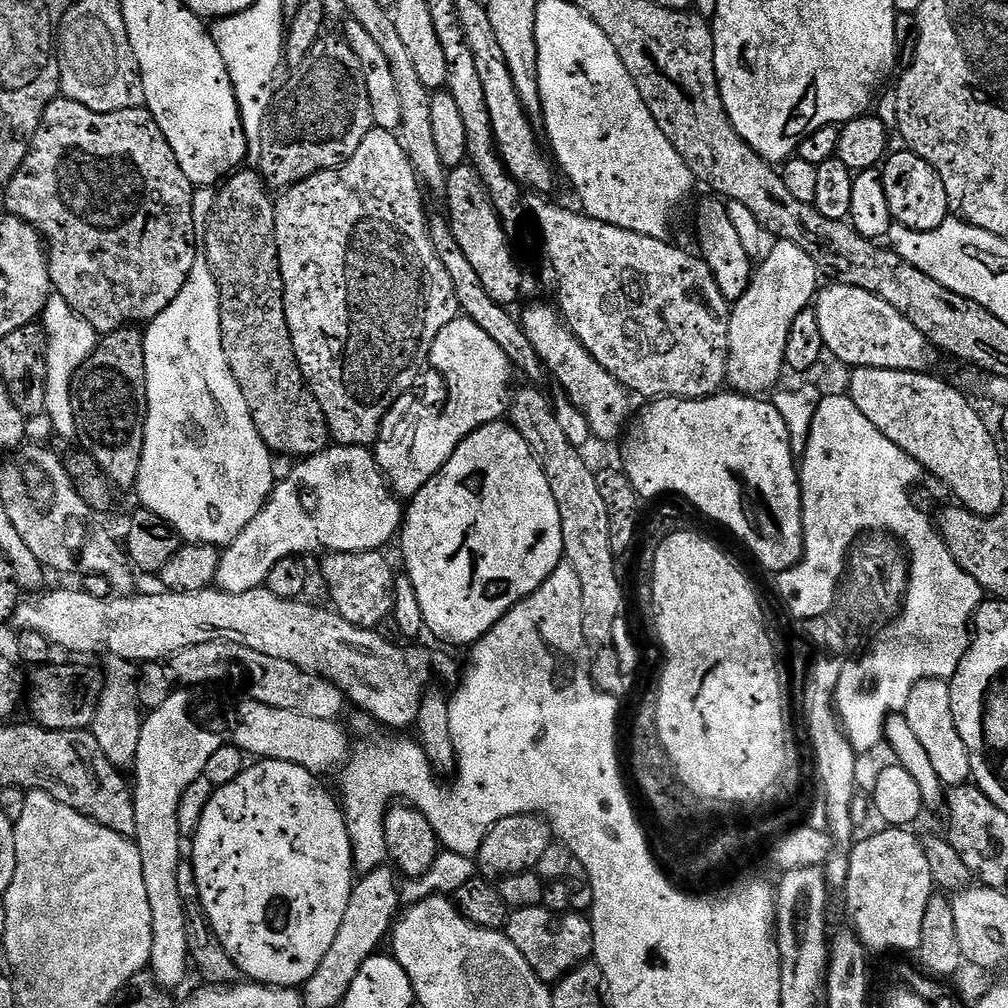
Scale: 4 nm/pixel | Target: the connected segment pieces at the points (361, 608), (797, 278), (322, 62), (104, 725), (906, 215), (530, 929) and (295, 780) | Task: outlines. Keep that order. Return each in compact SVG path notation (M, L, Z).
M383 551L379 552L329 552L320 564L324 584L328 587L331 607L346 622L359 628L375 629L382 618L392 615L394 606L394 582L397 573L392 572Z
M777 240L770 258L755 265L752 285L731 305L728 318L726 380L735 391L745 396L760 396L771 393L780 384L780 375L786 372L784 355L790 326L794 318L815 301L818 295L816 280L814 258L810 258L802 246L789 240Z
M325 34L312 47L310 54L301 64L295 65L292 80L279 85L272 99L266 122L262 122L262 138L258 171L264 177L265 184L272 190L283 190L310 178L315 172L338 168L362 146L362 138L372 127L372 107L370 94L358 58L350 46L339 35Z
M105 655L103 659L100 701L90 731L94 738L98 738L98 746L102 746L102 754L110 758L114 767L128 770L136 762L138 738L142 734L145 717L139 702L138 668L135 663L124 660L120 656Z
M907 150L895 152L882 164L885 196L893 221L915 232L929 232L942 226L950 216L946 186L942 186L942 178L918 154Z
M518 908L509 915L506 935L530 962L534 974L552 986L564 979L573 968L592 956L592 921L587 915L573 912L551 912L549 908Z
M260 760L253 763L253 766L245 767L242 774L238 774L238 778L234 778L234 782L226 782L226 786L215 789L213 791L210 802L206 802L206 810L202 810L202 822L198 822L198 830L195 836L191 837L190 844L192 844L192 857L190 863L193 866L194 874L197 878L198 894L201 898L201 904L205 910L205 916L208 919L209 925L214 934L217 936L218 941L225 947L226 954L234 962L234 966L239 970L241 977L247 978L249 981L257 984L273 984L279 988L295 988L299 989L305 984L307 980L314 974L314 970L318 970L318 962L322 962L322 958L326 958L326 950L330 950L331 944L334 943L334 938L338 934L338 926L342 926L342 918L346 915L346 902L350 902L350 894L352 893L352 886L354 883L354 865L352 863L352 843L350 842L350 834L348 827L344 821L344 809L338 803L337 797L332 796L319 784L317 773L307 772L302 770L302 766L291 764L290 762L278 762L277 760Z

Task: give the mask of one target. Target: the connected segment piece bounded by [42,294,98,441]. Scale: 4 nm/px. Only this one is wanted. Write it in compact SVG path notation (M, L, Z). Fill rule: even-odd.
M55 294L48 297L42 317L42 327L46 347L44 361L46 362L46 378L44 386L46 402L44 416L52 423L52 428L64 440L72 440L76 434L74 422L74 406L72 405L72 379L76 371L90 358L98 343L98 334L86 318L79 316L66 302L66 298Z

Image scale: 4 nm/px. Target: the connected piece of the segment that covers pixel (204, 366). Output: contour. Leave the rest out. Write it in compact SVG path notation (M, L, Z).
M198 258L194 262L194 266L186 278L186 286L182 286L178 298L174 298L174 302L170 302L170 306L166 306L166 310L162 310L162 314L155 316L147 325L146 331L144 332L144 365L146 366L148 410L144 413L144 449L142 450L142 462L140 463L138 478L136 479L136 487L134 489L135 495L140 495L139 503L143 505L143 507L150 509L154 514L158 514L158 518L162 518L167 524L172 525L172 529L174 529L177 536L183 538L187 543L227 546L232 543L234 538L238 538L238 534L242 534L242 530L246 530L248 523L259 514L262 510L262 506L268 501L268 495L271 494L274 487L274 479L272 480L272 460L274 460L274 456L262 442L262 438L254 426L254 418L250 418L250 406L246 406L246 398L242 398L242 390L238 390L238 382L234 382L234 374L230 370L230 362L226 362L226 354L222 350L222 326L220 325L220 295L218 294L218 282L214 278L214 274L210 270L207 260Z

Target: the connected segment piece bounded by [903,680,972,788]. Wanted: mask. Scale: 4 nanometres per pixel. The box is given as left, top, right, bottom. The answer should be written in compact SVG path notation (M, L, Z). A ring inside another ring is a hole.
M923 680L915 684L910 690L910 698L903 714L914 730L915 737L922 742L922 747L926 750L941 782L948 788L957 788L960 784L969 783L972 775L970 754L966 750L966 742L962 742L962 734L958 734L958 726L954 726L949 681Z

